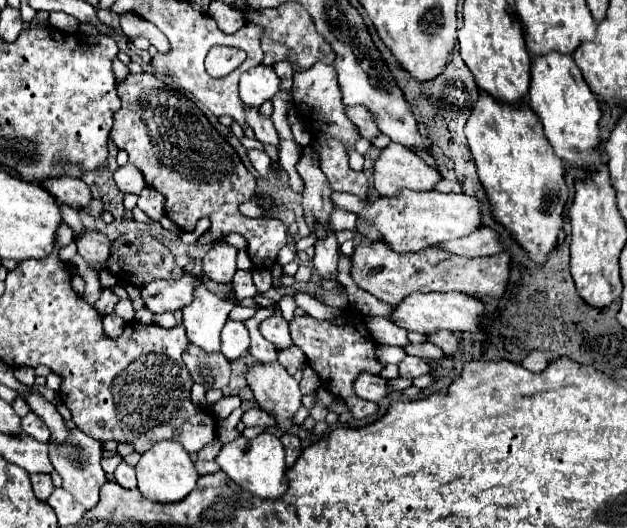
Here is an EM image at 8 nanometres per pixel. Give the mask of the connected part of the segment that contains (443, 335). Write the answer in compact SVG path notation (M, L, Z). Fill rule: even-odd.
M436 330L436 334L426 334L426 340L442 348L446 354L454 354L458 350L458 338L448 330Z

